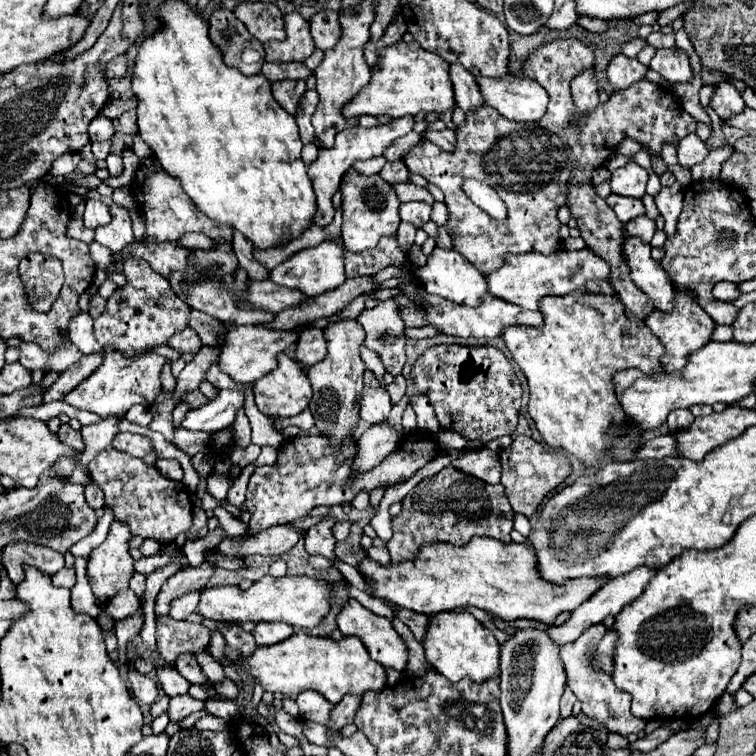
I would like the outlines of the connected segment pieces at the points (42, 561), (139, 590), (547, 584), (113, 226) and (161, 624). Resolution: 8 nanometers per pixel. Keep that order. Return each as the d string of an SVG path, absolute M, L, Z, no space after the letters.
M16 542L4 548L4 566L8 570L10 580L14 584L20 584L24 580L24 566L34 566L52 576L60 568L64 568L64 556L40 544Z
M134 572L132 578L130 578L130 590L138 596L140 600L140 606L138 606L138 612L144 614L144 590L146 590L146 574L140 574L140 572Z
M478 536L462 548L450 544L428 544L412 562L380 566L378 562L366 558L360 562L358 570L370 584L374 584L378 598L386 598L400 608L420 614L434 616L458 606L476 606L502 620L528 618L548 626L554 624L560 612L574 612L592 596L592 592L596 594L608 580L612 580L610 576L596 576L572 578L556 584L540 576L536 550L530 542L504 544Z
M112 204L110 206L112 222L106 226L100 226L94 230L94 240L106 248L110 248L112 254L118 254L126 244L134 240L132 234L132 222L128 216L128 210L122 206Z
M162 616L156 620L158 652L166 662L174 662L180 654L198 654L206 650L210 638L212 630L202 624L174 620L170 616Z

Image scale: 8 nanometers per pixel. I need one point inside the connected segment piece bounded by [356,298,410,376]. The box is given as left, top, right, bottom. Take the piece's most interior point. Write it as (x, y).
(384, 327)

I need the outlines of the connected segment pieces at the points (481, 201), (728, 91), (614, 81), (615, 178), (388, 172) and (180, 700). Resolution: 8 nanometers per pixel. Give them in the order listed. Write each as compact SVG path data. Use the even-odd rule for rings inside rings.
M468 179L464 182L464 192L468 192L468 198L476 202L484 212L488 212L492 218L506 218L506 208L496 190L492 190L490 184L476 182Z
M720 82L718 84L718 88L716 88L716 92L710 100L710 106L718 112L718 116L722 120L738 116L746 108L740 92L730 82Z
M618 54L610 60L610 64L606 68L606 74L608 74L610 86L614 88L614 92L618 92L618 90L624 90L630 84L642 80L646 70L648 68L642 66L636 58L628 58L624 54Z
M628 162L626 166L614 170L610 178L614 194L632 198L642 198L646 194L646 182L648 182L648 172L636 162Z
M402 160L396 162L386 162L384 168L378 172L378 176L384 176L384 180L388 180L388 184L396 184L396 182L410 182L410 172L404 166Z
M180 694L180 696L170 698L168 714L170 714L170 720L180 722L180 720L184 720L188 714L198 712L198 710L204 710L204 708L206 708L206 702L196 700L196 698L192 698L190 694Z

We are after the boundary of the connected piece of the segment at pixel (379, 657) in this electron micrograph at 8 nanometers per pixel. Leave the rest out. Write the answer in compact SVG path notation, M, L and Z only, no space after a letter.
M352 600L352 602L348 602L342 608L342 612L338 614L338 628L340 628L340 632L344 636L358 636L364 642L366 650L370 652L372 660L376 660L378 664L382 664L386 668L394 668L398 672L402 672L406 668L406 662L408 662L408 646L402 640L402 636L392 628L392 624L390 624L388 618L370 612L358 600Z

